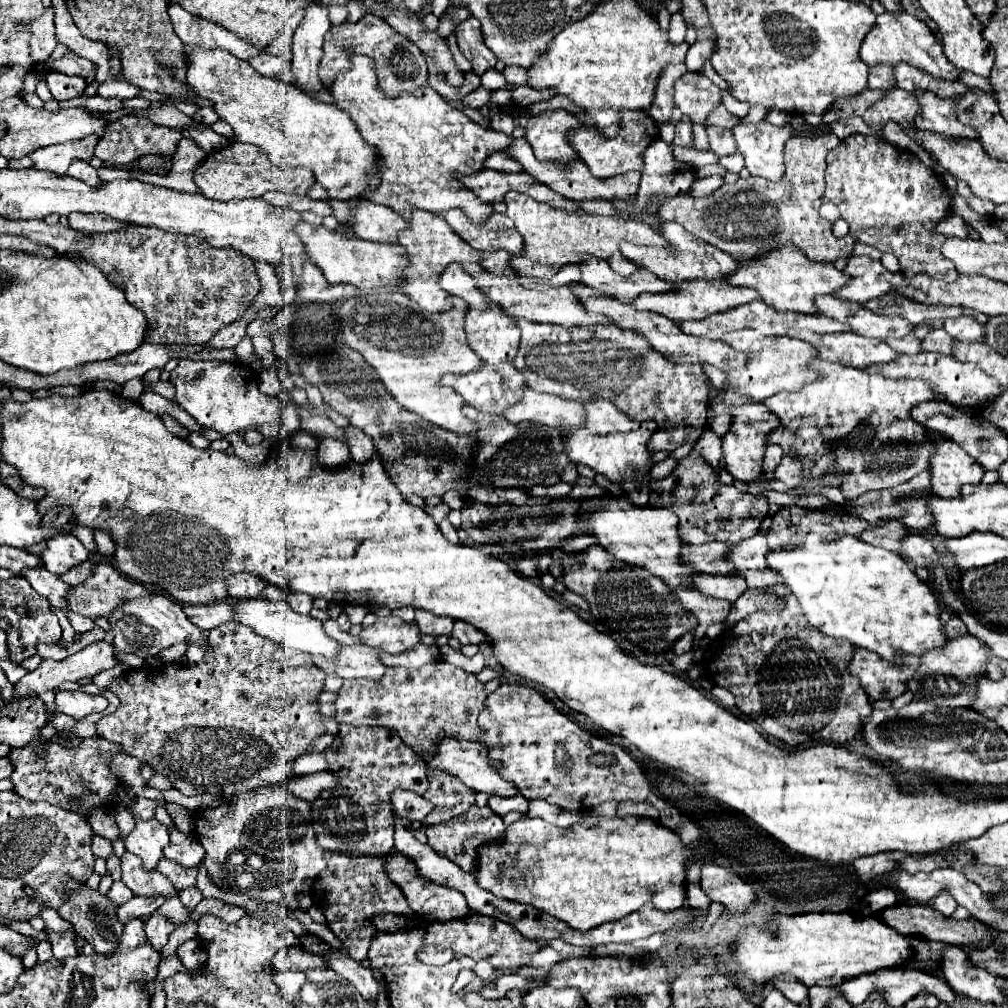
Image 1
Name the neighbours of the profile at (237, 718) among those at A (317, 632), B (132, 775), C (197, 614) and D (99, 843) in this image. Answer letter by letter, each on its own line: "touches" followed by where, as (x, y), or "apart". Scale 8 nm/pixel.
A: touches (273, 640)
B: touches (132, 756)
C: touches (220, 624)
D: apart

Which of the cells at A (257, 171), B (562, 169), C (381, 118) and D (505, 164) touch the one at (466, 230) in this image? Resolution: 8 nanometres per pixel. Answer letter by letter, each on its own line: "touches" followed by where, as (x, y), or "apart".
A: apart
B: apart
C: touches (466, 214)
D: apart

